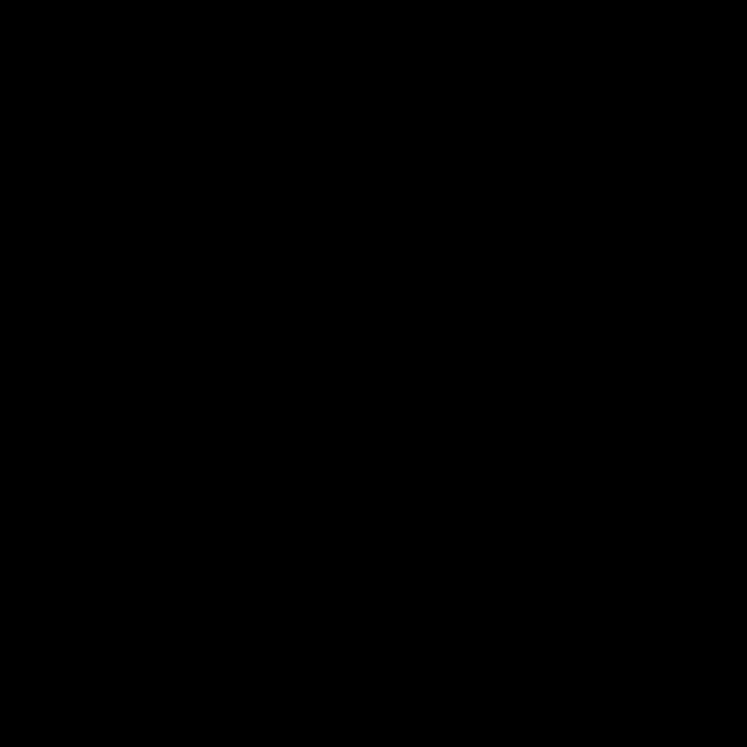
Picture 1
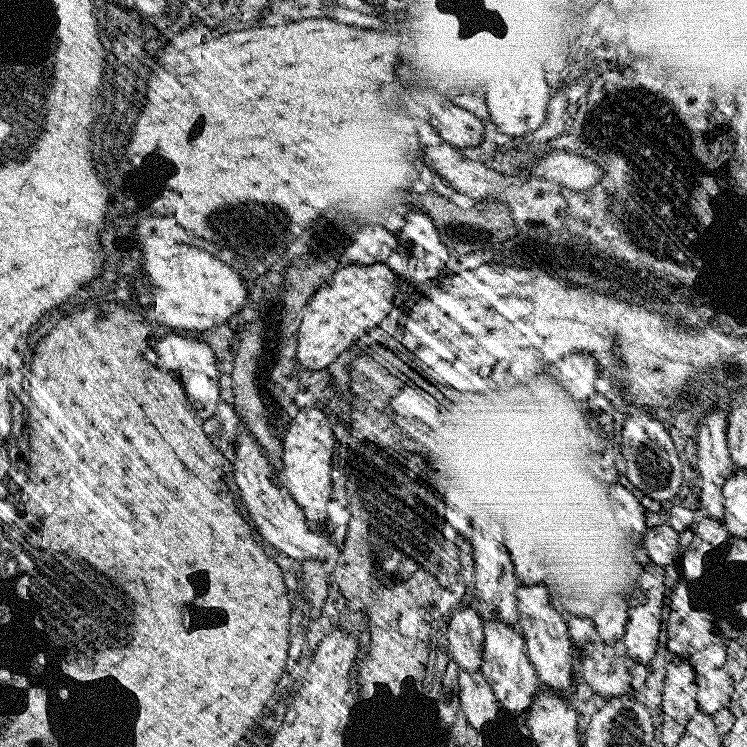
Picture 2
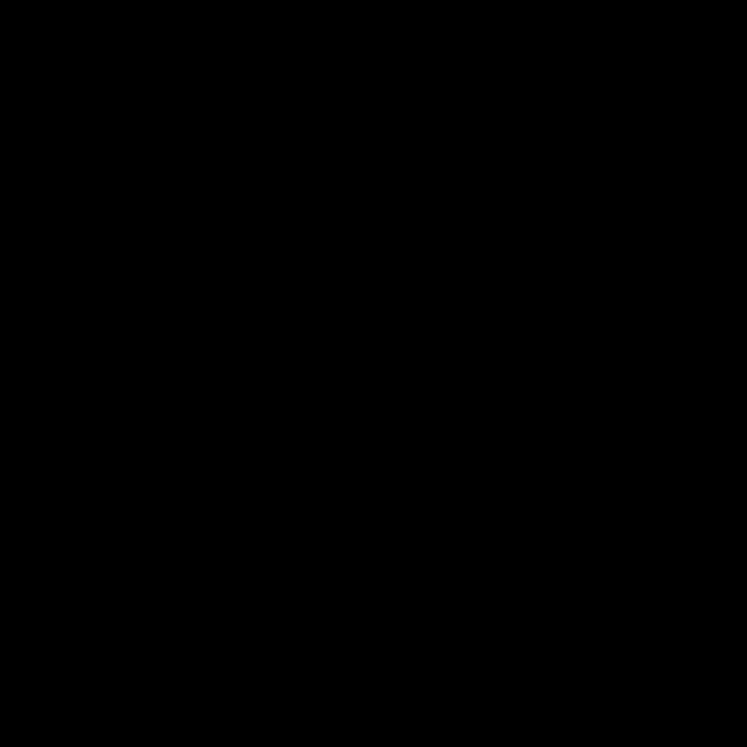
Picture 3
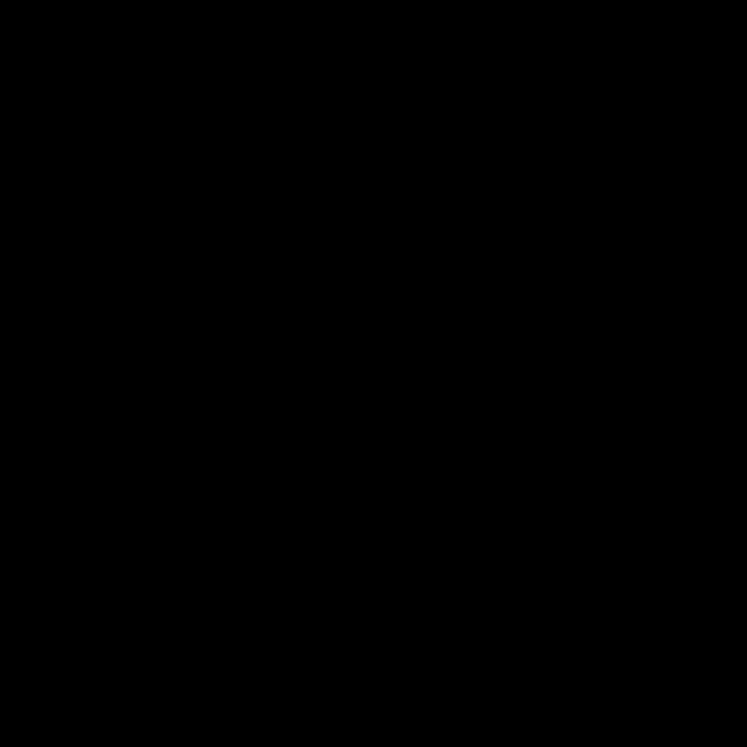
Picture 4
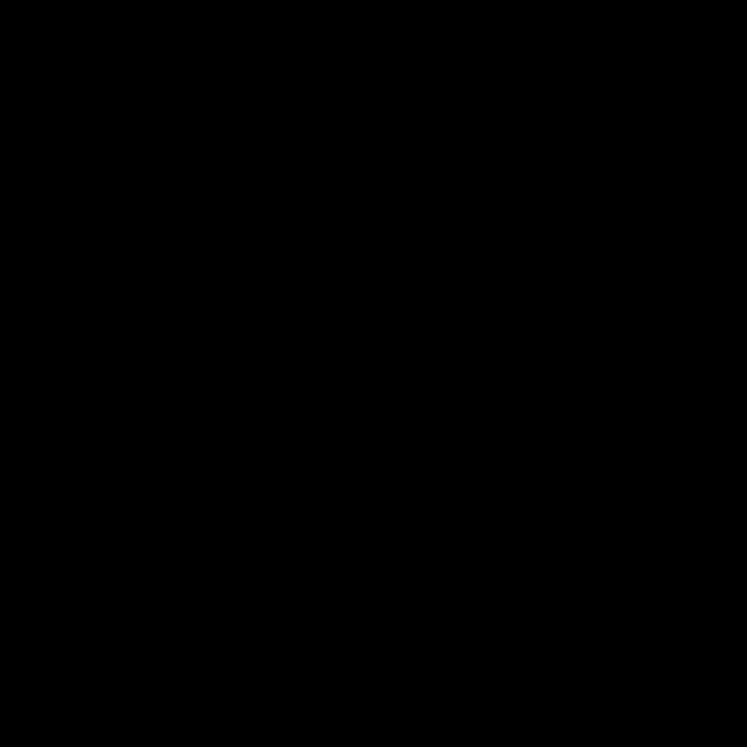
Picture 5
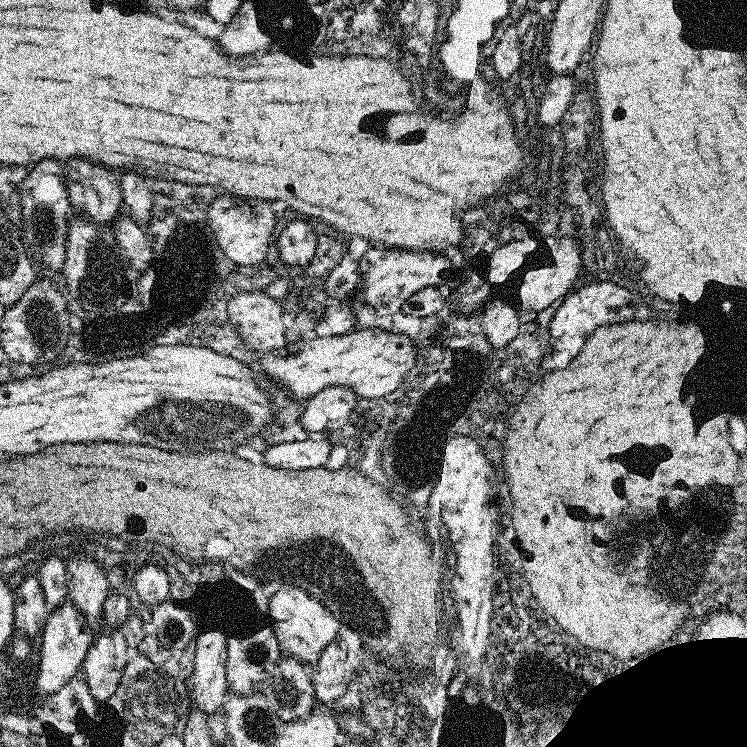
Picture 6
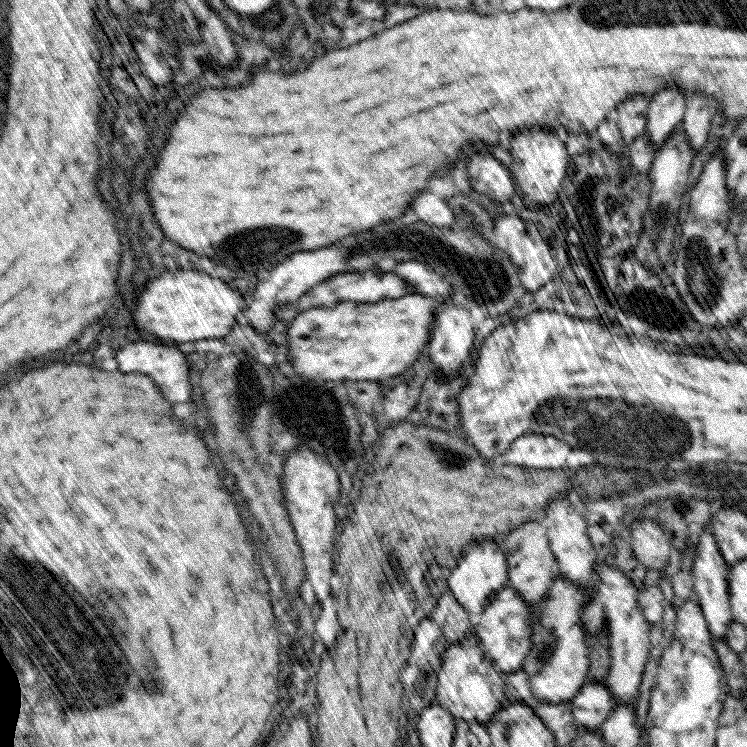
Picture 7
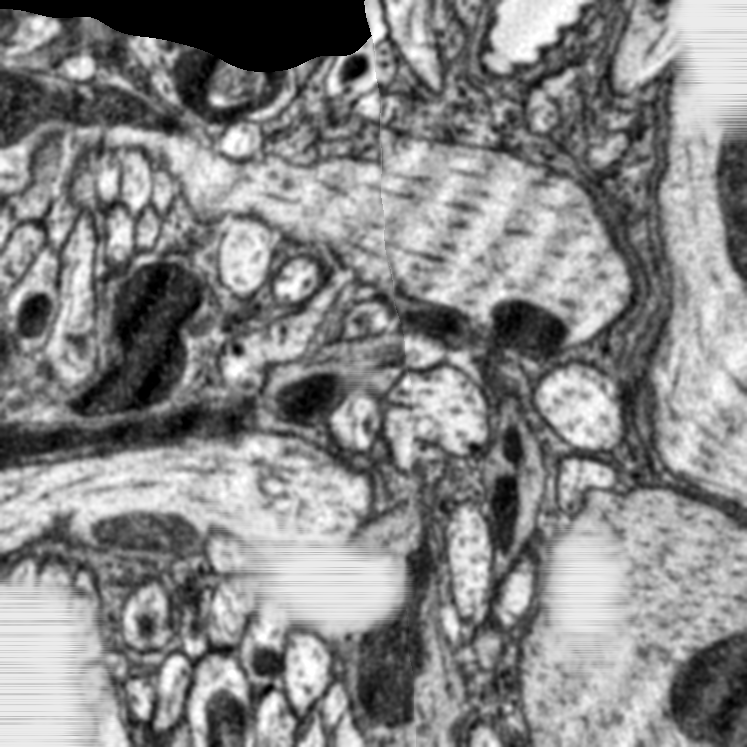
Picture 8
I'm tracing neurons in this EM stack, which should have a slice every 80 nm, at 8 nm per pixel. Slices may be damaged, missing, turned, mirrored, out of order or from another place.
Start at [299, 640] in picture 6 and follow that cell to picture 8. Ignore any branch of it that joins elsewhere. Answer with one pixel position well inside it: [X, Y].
[308, 664]

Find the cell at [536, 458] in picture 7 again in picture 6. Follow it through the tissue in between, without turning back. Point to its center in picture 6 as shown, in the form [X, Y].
[295, 456]

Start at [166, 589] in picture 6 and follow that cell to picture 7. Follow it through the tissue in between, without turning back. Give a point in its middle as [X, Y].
[650, 546]

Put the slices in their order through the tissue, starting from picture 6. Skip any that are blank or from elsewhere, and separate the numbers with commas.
6, 7, 8, 2

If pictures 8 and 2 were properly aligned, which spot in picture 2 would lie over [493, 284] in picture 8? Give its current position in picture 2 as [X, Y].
[288, 181]

